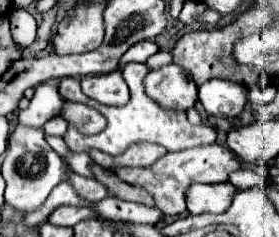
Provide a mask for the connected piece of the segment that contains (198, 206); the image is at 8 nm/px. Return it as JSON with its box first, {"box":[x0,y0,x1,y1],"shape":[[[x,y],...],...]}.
{"box":[187,183,235,215],"shape":[[[193,183],[187,193],[187,211],[191,215],[201,213],[223,213],[235,195],[235,187],[231,183],[217,183],[217,185],[199,185]]]}

